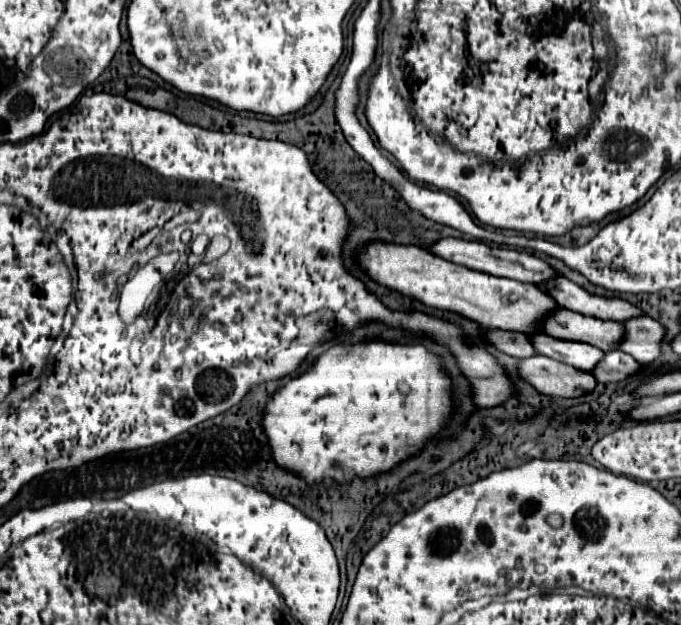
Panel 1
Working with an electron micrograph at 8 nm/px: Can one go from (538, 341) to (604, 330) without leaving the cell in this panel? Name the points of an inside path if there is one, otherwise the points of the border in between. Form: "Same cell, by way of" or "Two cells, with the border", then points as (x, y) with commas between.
Two cells, with the border (544, 332), (557, 339), (588, 343), (604, 351), (604, 354)

